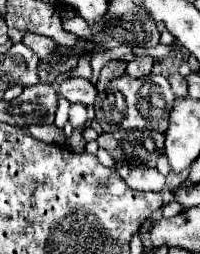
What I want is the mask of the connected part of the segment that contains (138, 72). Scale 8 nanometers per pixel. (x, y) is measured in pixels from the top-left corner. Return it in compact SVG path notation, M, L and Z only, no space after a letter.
M137 56L135 60L131 60L125 68L125 74L133 76L133 78L143 78L147 74L151 74L151 68L153 68L153 58L151 56Z

